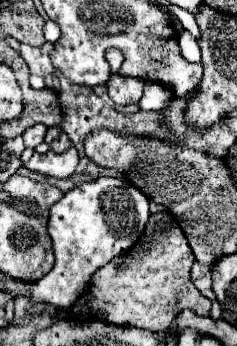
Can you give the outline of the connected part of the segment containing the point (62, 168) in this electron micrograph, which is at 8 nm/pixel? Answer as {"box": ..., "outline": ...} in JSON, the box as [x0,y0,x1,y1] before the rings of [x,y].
{"box":[24,148,78,178],"outline":[[[68,148],[62,154],[56,152],[46,152],[46,154],[38,154],[34,152],[34,156],[24,164],[28,170],[32,172],[40,172],[44,176],[52,176],[52,178],[68,178],[74,174],[76,166],[78,166],[78,152],[76,148]]]}

